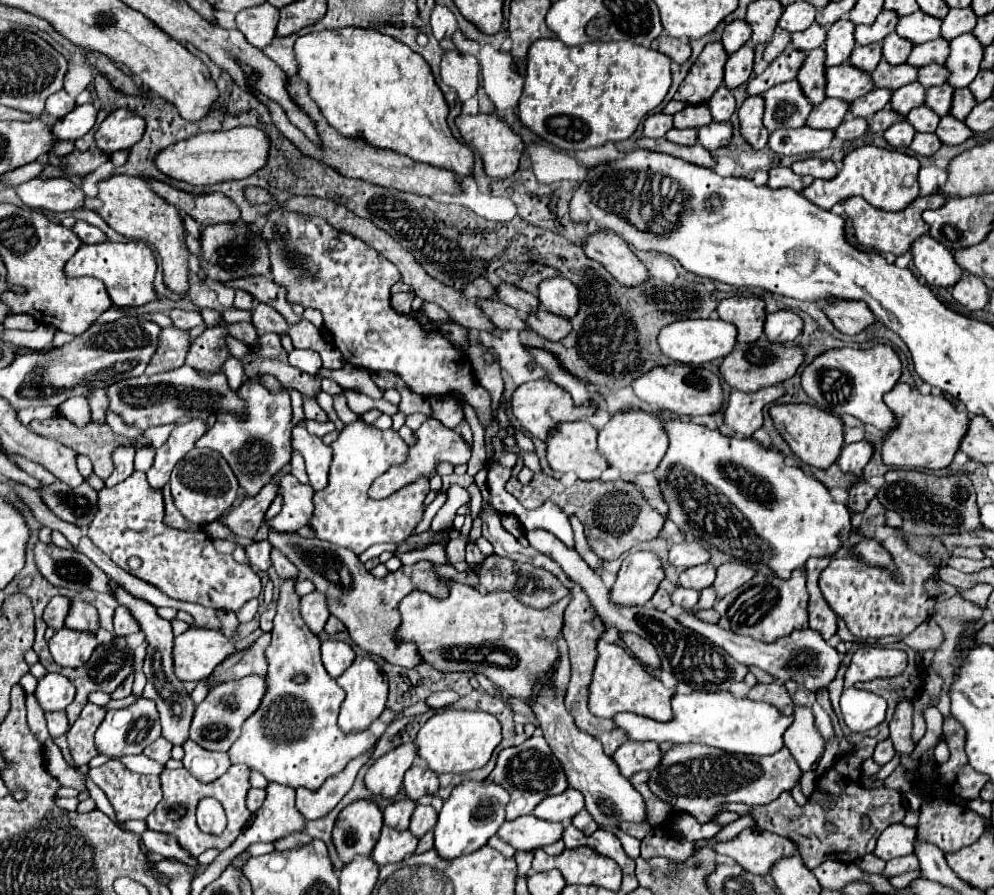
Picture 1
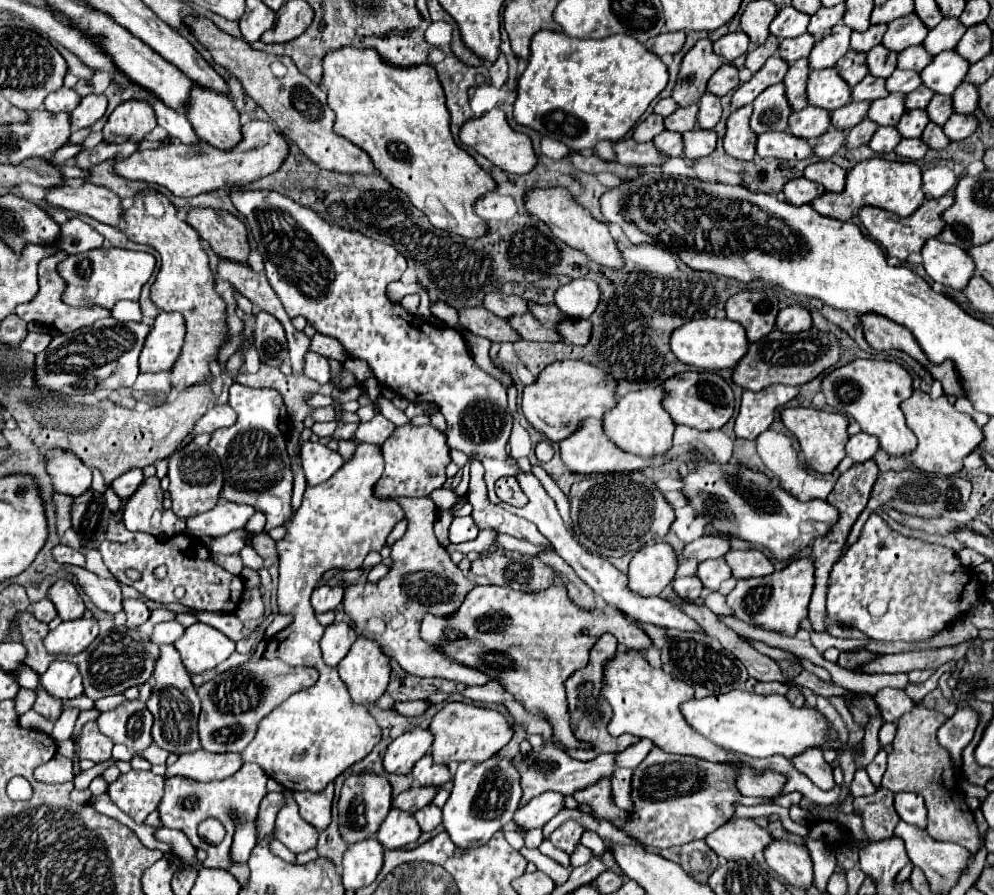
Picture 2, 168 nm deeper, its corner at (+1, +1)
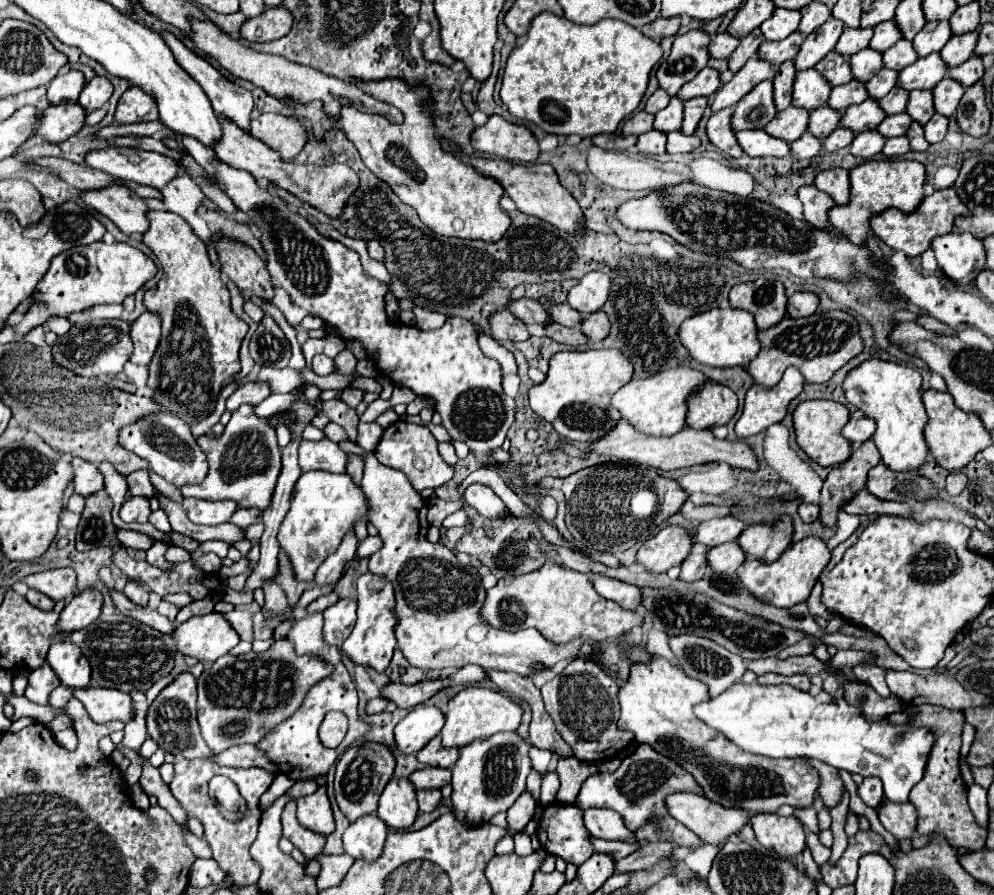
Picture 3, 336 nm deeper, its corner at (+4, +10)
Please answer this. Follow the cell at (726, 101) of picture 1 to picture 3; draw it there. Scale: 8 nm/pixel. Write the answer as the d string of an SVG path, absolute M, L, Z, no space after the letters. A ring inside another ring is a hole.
M693 98L693 100L685 102L681 132L685 132L687 136L693 134L695 128L697 128L697 122L701 120L701 114L703 114L705 108L707 108L707 98Z

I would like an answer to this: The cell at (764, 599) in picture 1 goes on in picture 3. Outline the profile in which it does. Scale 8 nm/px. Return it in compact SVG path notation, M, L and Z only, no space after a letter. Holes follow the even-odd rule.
M815 536L803 538L795 544L791 544L781 558L777 558L773 564L765 564L757 558L747 558L745 564L739 568L739 580L759 598L767 604L773 604L777 608L791 608L799 602L805 602L821 574L821 570L827 566L831 558L831 552L827 548L827 542Z

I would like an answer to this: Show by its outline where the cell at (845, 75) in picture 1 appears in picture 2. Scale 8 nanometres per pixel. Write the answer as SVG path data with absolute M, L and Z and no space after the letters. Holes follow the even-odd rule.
M836 67L810 73L808 105L834 111L850 101L852 101L852 87L836 73Z

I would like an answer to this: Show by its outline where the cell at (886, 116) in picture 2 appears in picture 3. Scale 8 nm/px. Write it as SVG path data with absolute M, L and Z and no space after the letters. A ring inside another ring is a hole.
M865 100L859 106L847 108L841 116L841 126L851 130L853 134L865 132L865 130L875 130L877 124L881 124L881 120L885 118L885 114L881 112L881 108L877 108L877 100Z

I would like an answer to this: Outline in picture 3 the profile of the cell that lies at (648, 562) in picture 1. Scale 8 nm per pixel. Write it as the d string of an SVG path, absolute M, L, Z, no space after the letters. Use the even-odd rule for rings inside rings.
M669 524L639 548L637 560L649 572L661 574L667 572L671 566L679 566L689 556L691 548L691 534L681 526Z

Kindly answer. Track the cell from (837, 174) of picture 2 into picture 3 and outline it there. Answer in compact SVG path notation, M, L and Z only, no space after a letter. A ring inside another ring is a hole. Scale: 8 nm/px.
M843 168L825 170L815 178L815 184L821 192L829 194L837 204L849 202L849 172Z

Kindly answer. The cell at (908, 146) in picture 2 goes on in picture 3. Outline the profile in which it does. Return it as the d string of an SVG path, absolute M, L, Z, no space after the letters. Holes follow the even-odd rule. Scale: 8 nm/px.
M897 136L893 140L885 140L885 146L881 150L881 154L885 156L903 156L905 152L909 152L909 140L905 136Z

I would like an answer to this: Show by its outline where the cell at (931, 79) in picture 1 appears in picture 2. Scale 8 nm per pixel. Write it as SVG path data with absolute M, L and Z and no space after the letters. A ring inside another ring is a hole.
M896 69L890 77L888 77L888 91L890 93L910 93L912 89L918 89L922 85L922 77L918 71L904 71L904 69Z

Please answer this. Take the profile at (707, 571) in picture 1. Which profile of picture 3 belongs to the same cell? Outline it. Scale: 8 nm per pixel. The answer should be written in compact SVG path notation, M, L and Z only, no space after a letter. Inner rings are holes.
M727 542L709 550L707 560L717 574L735 574L735 570L745 562L745 552L737 542Z

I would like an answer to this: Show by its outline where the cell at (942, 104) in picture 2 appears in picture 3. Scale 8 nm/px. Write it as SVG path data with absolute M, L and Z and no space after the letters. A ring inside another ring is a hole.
M917 90L917 92L909 92L909 100L907 100L907 108L905 112L919 122L921 126L927 124L927 120L935 114L933 112L933 96L929 90Z

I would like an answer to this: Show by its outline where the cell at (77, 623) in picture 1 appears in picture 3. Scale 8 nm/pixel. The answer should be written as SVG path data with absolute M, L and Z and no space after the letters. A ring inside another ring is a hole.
M57 568L57 570L29 574L21 582L37 592L43 592L45 596L53 600L69 600L75 592L73 568Z

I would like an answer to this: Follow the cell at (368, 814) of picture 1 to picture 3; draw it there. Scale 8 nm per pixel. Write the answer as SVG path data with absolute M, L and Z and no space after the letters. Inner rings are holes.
M367 740L359 746L351 746L349 750L345 750L335 772L335 796L343 814L349 820L357 820L365 814L373 814L377 810L377 802L385 784L393 776L393 770L395 770L395 756L387 744Z

